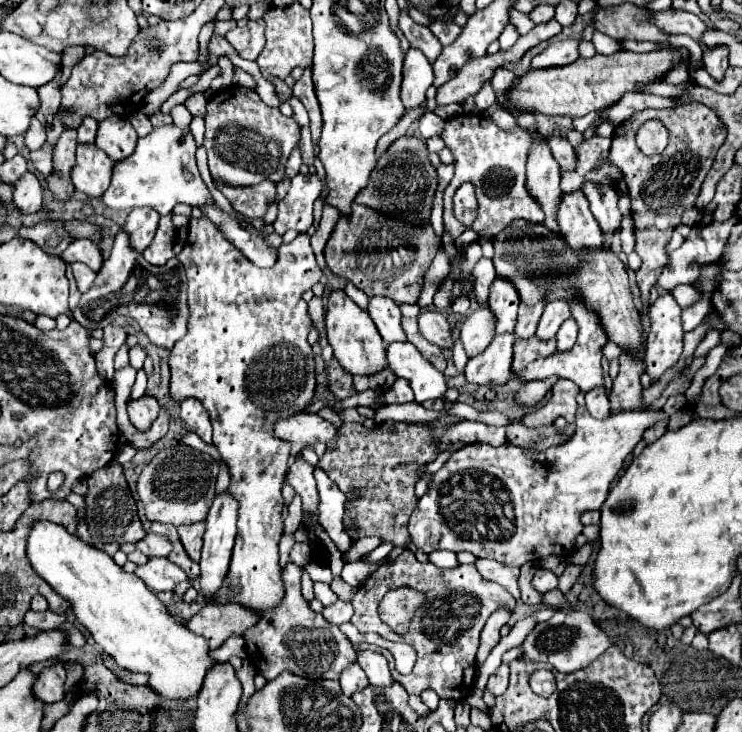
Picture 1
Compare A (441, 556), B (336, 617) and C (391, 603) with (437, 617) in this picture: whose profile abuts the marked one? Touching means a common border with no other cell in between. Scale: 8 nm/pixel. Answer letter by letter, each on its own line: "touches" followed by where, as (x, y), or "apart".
A: touches (442, 568)
B: touches (352, 611)
C: touches (413, 615)

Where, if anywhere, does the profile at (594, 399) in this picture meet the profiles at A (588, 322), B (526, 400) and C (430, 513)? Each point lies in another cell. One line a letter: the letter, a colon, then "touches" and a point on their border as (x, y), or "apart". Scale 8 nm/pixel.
A: touches (594, 389)
B: apart
C: touches (596, 418)

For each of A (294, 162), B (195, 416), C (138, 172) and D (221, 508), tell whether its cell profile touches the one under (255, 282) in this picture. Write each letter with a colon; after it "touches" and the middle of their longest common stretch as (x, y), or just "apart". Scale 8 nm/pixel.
A: apart
B: touches (207, 412)
C: touches (238, 246)
D: touches (234, 541)

